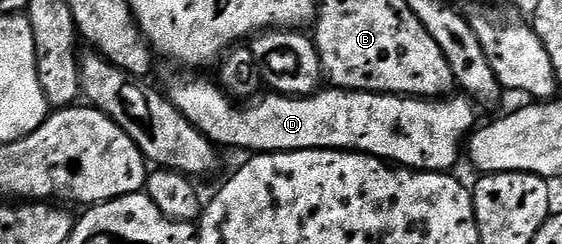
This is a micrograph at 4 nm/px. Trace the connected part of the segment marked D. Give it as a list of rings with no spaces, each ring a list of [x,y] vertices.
[[[181,74],[169,84],[169,101],[199,129],[208,140],[222,149],[246,148],[246,153],[262,152],[309,152],[313,148],[326,150],[356,150],[366,156],[375,156],[393,166],[408,168],[414,172],[448,173],[457,164],[457,155],[462,155],[467,137],[478,123],[478,105],[464,94],[448,98],[418,98],[395,96],[384,92],[346,92],[332,86],[318,90],[311,96],[278,96],[265,94],[261,104],[249,102],[242,107],[226,96],[224,88],[204,80],[201,74]]]

